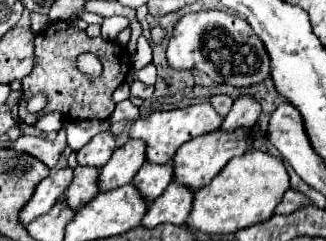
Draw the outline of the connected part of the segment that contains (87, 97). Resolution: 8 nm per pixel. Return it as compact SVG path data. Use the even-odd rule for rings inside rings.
M55 21L49 23L47 29L35 37L35 57L37 57L37 67L33 73L29 73L23 79L23 97L19 97L19 117L27 125L35 125L35 117L27 113L27 101L33 93L45 91L49 97L47 113L49 111L59 111L67 121L83 121L83 119L109 119L115 101L113 101L113 91L125 81L129 69L131 69L131 55L127 49L123 49L117 41L105 41L103 37L91 39L87 37L85 31L81 31L77 25L69 21ZM81 53L93 53L101 65L103 73L99 77L91 77L79 71L77 67L77 57Z

